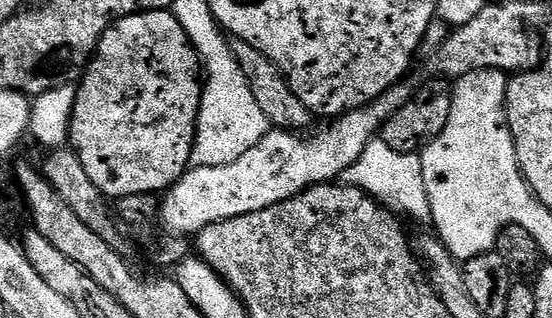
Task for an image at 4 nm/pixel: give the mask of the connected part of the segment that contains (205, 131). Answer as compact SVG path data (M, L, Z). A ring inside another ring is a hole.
M241 66L237 73L221 73L225 81L217 81L215 73L205 73L205 88L199 104L198 123L195 129L194 147L191 149L191 165L234 165L241 158L256 150L262 139L270 134L272 124L252 93L248 74Z

